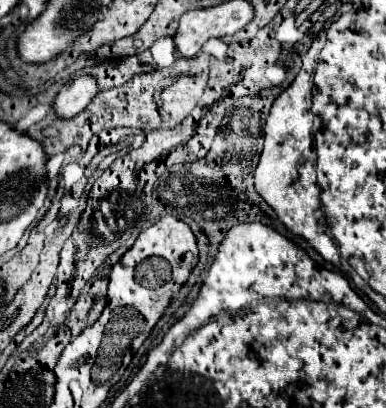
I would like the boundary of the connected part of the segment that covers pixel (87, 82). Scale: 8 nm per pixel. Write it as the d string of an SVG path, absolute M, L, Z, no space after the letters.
M79 75L61 87L51 107L55 109L59 119L71 119L77 113L81 113L95 95L97 95L95 77Z

